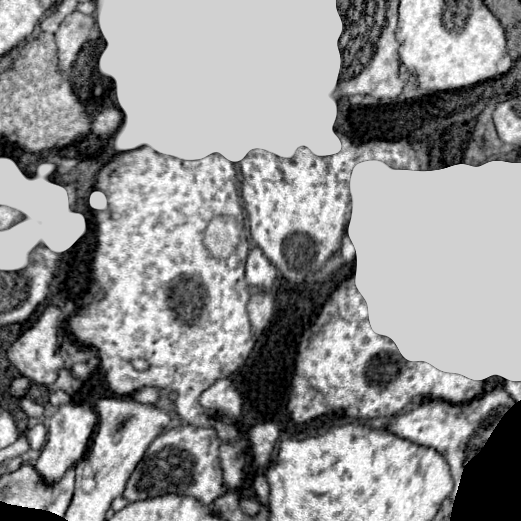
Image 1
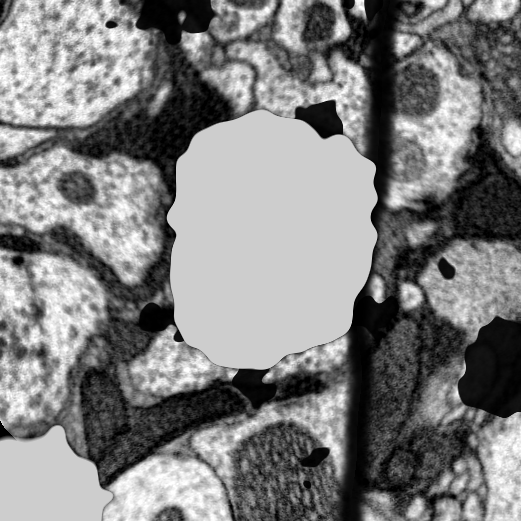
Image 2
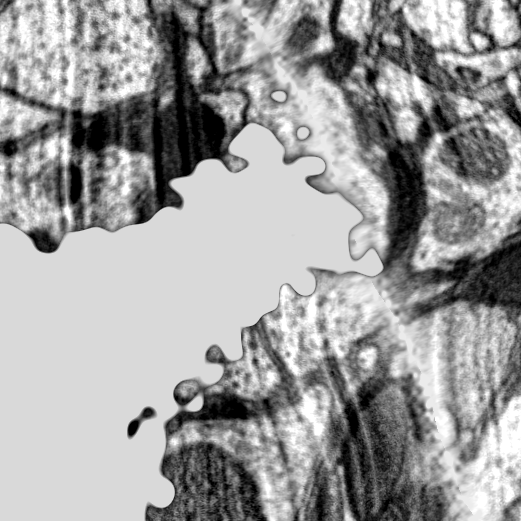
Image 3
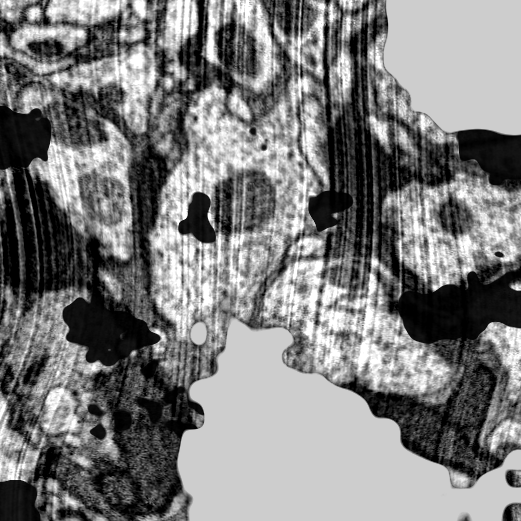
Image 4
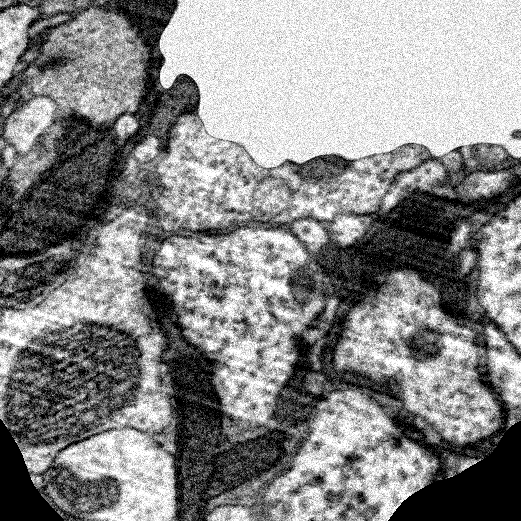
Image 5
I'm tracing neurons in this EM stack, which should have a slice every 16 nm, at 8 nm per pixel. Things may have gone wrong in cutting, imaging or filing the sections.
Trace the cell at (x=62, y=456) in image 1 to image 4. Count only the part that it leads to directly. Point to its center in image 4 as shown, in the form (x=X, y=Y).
(x=179, y=23)

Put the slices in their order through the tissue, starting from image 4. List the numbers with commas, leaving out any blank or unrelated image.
4, 5, 2, 3, 1

